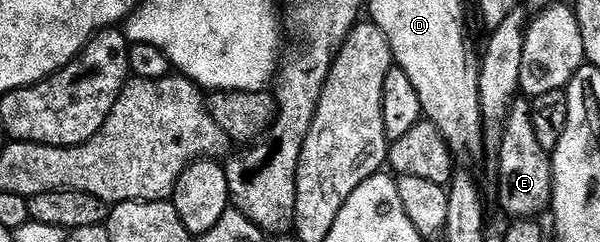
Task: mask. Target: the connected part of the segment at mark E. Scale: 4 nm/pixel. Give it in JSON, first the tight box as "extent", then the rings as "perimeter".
{"extent":[499,100,555,220],"perimeter":[[[516,100],[504,124],[504,136],[499,158],[499,202],[511,220],[535,220],[538,214],[548,213],[555,193],[555,178],[551,174],[552,155],[541,148],[534,128],[532,103]]]}

